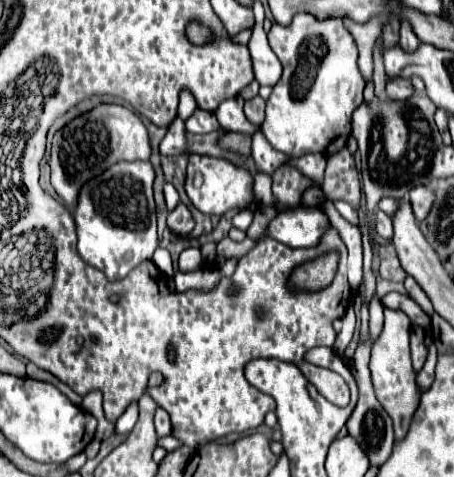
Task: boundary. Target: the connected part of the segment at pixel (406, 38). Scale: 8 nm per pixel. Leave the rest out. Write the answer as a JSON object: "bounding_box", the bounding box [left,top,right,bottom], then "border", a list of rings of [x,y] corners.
{"bounding_box":[399,23,419,53],"border":[[[401,23],[401,41],[399,41],[399,45],[405,53],[413,53],[419,47],[419,39],[415,39],[415,33],[411,31],[411,27],[407,27],[407,23]]]}

